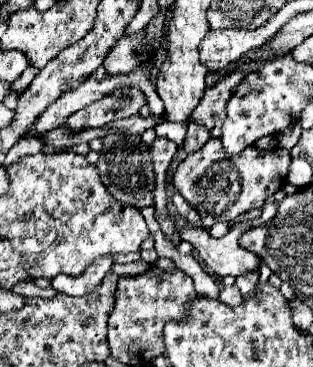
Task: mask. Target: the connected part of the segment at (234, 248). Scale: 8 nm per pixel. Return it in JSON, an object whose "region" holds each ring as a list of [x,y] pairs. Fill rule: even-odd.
{"region":[[[281,189],[277,190],[274,194],[275,201],[273,203],[264,204],[262,214],[259,218],[253,219],[251,222],[239,222],[239,224],[235,224],[235,226],[233,226],[225,236],[221,236],[221,238],[213,238],[205,228],[201,228],[201,226],[191,226],[191,224],[189,224],[189,226],[175,226],[175,232],[179,234],[181,240],[187,240],[187,242],[191,242],[191,244],[195,246],[195,250],[197,250],[197,254],[201,256],[203,264],[205,264],[215,276],[219,276],[219,278],[225,278],[225,276],[239,276],[239,274],[257,270],[259,264],[261,264],[261,258],[259,258],[259,256],[255,256],[253,252],[241,248],[241,244],[239,244],[241,232],[247,230],[247,228],[251,228],[251,226],[260,226],[272,220],[278,210],[276,202],[280,203],[285,196],[286,194]]]}

